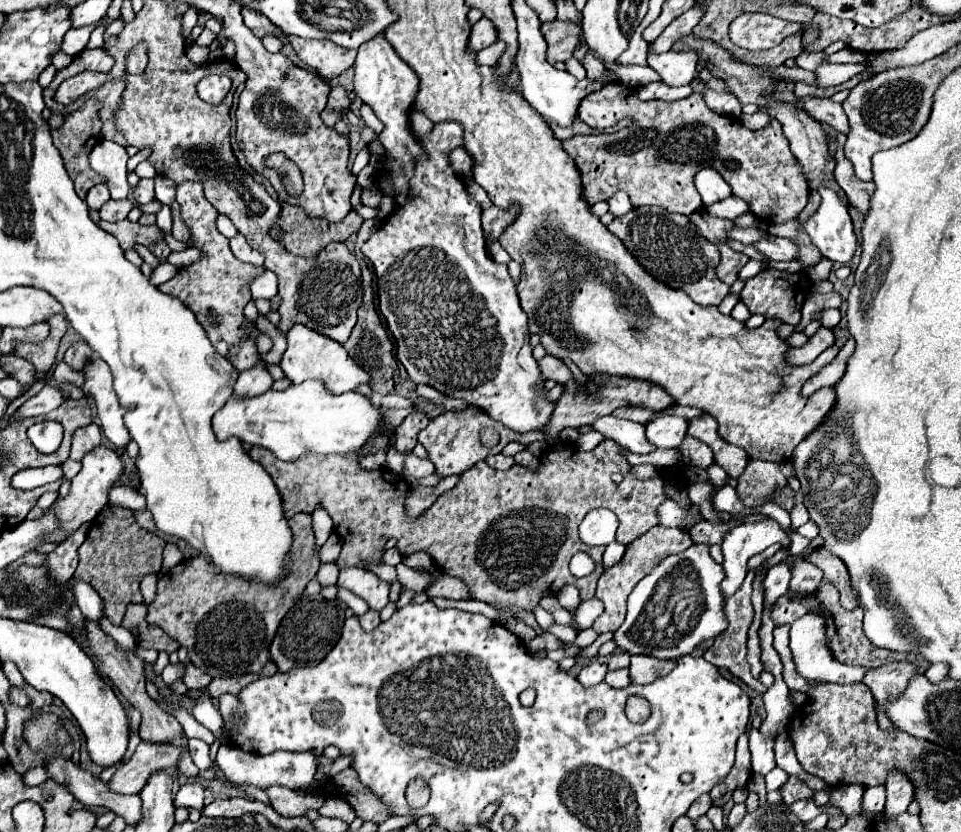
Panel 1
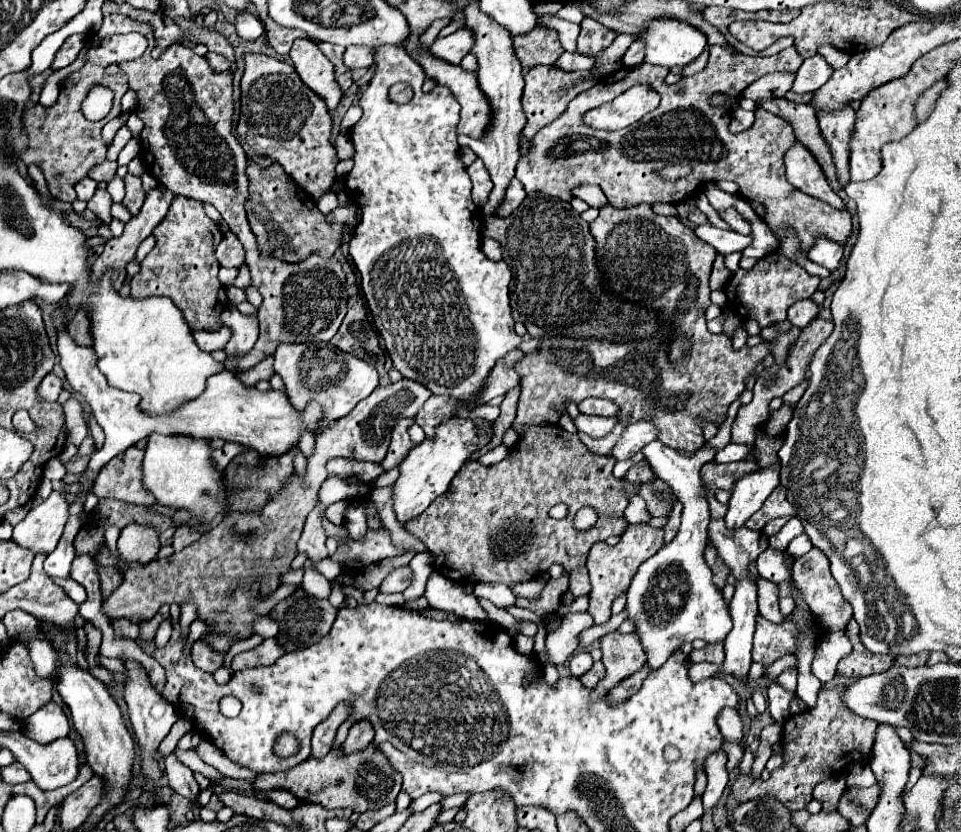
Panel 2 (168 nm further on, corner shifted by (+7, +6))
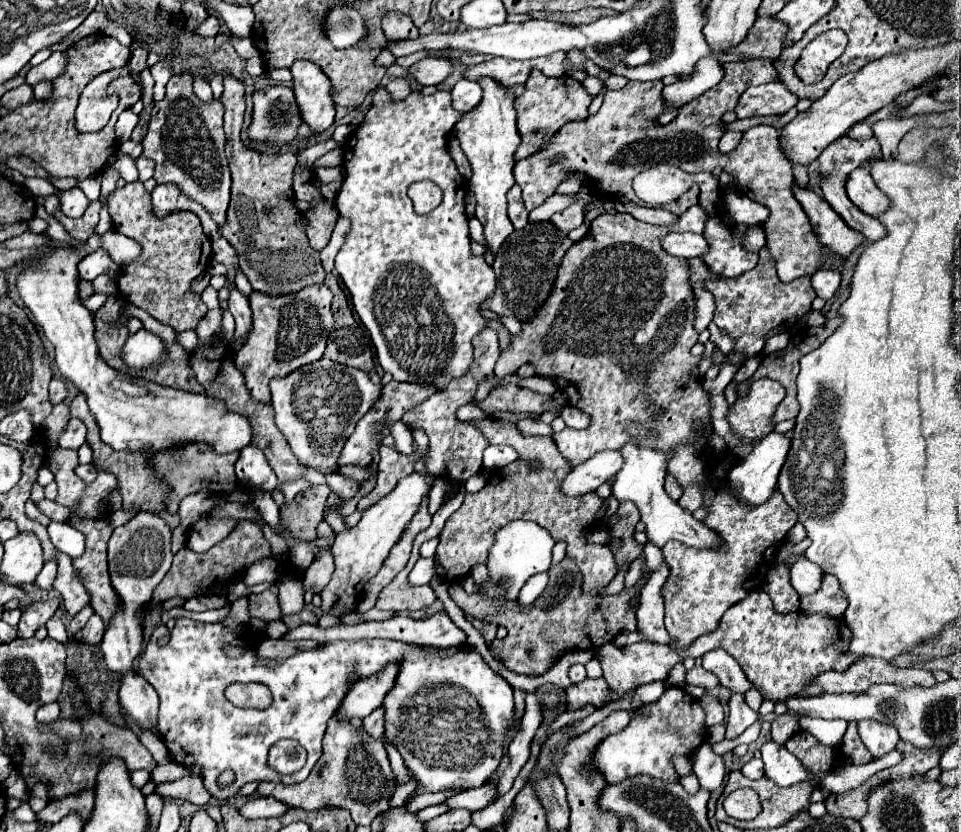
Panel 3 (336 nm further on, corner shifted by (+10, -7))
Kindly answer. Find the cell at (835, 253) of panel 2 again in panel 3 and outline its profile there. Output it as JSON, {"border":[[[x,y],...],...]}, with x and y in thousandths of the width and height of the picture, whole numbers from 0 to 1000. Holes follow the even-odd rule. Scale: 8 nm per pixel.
{"border":[[[851,325],[845,329],[845,344],[849,349],[849,353],[857,361],[866,358],[870,346],[874,344],[874,327],[872,325]]]}

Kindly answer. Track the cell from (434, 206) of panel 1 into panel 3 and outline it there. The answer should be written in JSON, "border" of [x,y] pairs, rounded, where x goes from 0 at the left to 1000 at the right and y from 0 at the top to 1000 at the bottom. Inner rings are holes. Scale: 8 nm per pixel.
{"border":[[[393,106],[389,108],[389,123],[385,127],[385,132],[381,135],[381,139],[377,142],[375,151],[366,159],[366,163],[362,166],[362,171],[356,175],[358,180],[358,216],[356,216],[356,226],[348,240],[350,252],[354,260],[364,262],[366,267],[366,276],[362,279],[362,286],[358,291],[358,296],[354,298],[352,308],[350,308],[350,325],[358,339],[358,344],[364,351],[366,358],[366,368],[370,373],[370,377],[375,380],[377,389],[383,394],[387,411],[391,416],[391,428],[395,440],[400,442],[400,447],[408,450],[412,459],[427,459],[427,462],[437,462],[437,464],[452,464],[456,471],[460,471],[472,454],[485,452],[489,440],[493,438],[493,416],[491,416],[491,406],[495,401],[499,401],[504,394],[508,394],[508,382],[502,380],[502,365],[512,358],[514,349],[516,349],[516,332],[512,320],[502,310],[502,308],[493,308],[489,303],[489,281],[487,281],[487,260],[485,260],[485,245],[483,245],[483,236],[485,236],[485,216],[477,209],[475,197],[466,183],[466,166],[475,151],[475,147],[481,142],[481,135],[477,135],[470,127],[470,115],[468,111],[454,111],[450,115],[441,115],[435,108],[431,108],[422,120],[410,120],[402,106]],[[437,216],[447,216],[452,219],[462,238],[460,245],[456,250],[452,250],[445,257],[435,260],[429,250],[429,240],[425,238],[425,224],[429,219],[437,219]]]}

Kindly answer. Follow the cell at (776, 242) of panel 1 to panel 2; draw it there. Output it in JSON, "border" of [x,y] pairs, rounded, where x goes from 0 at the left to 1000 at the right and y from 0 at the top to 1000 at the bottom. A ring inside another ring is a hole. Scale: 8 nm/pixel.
{"border":[[[727,270],[723,275],[723,282],[729,285],[734,292],[738,292],[750,306],[759,306],[763,302],[773,302],[781,292],[781,282],[746,275],[742,270]]]}

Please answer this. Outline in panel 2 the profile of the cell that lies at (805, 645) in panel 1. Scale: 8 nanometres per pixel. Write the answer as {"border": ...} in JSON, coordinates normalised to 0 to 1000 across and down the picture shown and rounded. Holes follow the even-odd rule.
{"border":[[[817,806],[817,809],[813,809],[809,814],[809,821],[815,828],[819,828],[819,831],[827,831],[827,826],[829,826],[829,806]]]}

